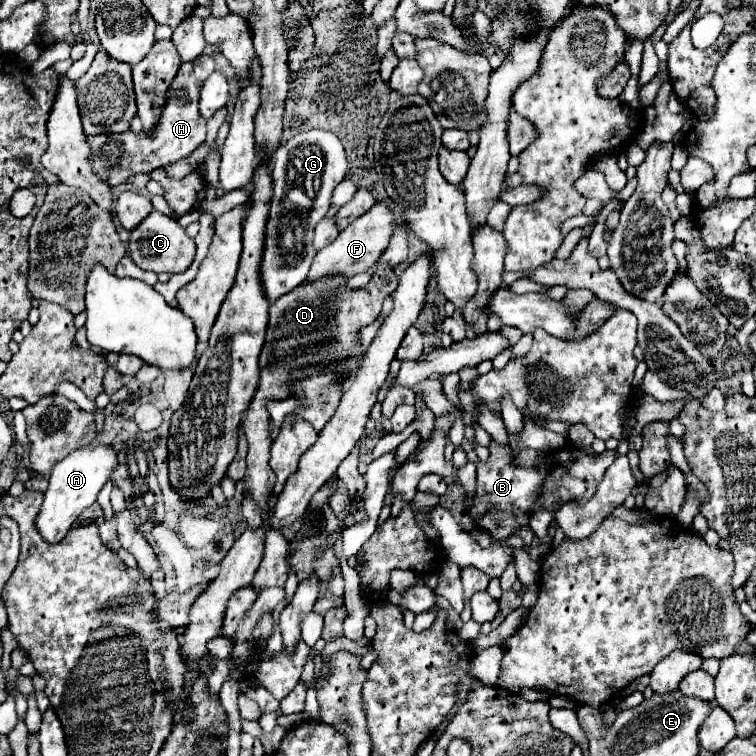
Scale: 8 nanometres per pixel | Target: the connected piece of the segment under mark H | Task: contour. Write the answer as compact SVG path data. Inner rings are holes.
M198 56L192 62L182 62L170 90L164 114L160 118L160 124L152 132L142 132L140 136L132 132L124 134L98 134L88 136L86 142L92 150L90 164L92 172L98 178L106 178L110 186L118 186L126 182L134 174L146 174L154 168L168 166L172 162L178 162L192 154L204 140L206 140L206 120L198 112L198 100L200 100L200 88L204 80L216 70L216 62L212 56Z

